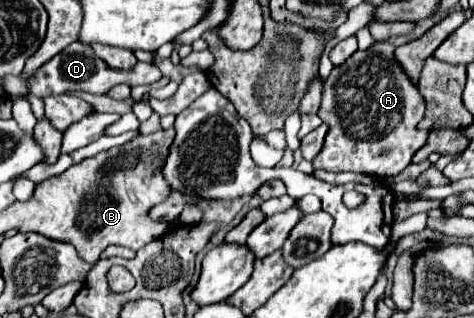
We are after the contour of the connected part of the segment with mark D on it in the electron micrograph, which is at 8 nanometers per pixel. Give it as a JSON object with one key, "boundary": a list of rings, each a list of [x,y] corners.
{"boundary":[[[76,40],[70,46],[66,46],[64,52],[60,52],[60,56],[54,56],[48,64],[44,64],[44,68],[40,68],[40,72],[36,72],[36,76],[32,76],[30,94],[36,94],[40,98],[46,98],[50,94],[64,94],[68,90],[84,90],[84,92],[90,92],[90,94],[106,94],[116,84],[138,86],[138,84],[152,84],[156,80],[160,80],[160,70],[154,64],[138,62],[132,70],[120,72],[120,70],[114,70],[108,64],[104,64],[104,60],[100,60],[98,56],[94,56],[94,52],[88,44],[82,44],[80,40]]]}

